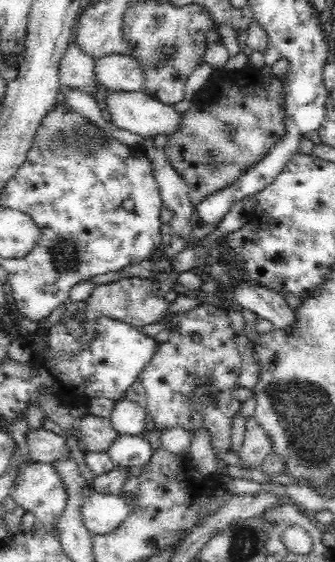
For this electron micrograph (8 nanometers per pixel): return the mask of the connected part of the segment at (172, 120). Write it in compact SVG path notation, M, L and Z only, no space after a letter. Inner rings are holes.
M107 90L103 97L104 108L111 116L109 123L115 129L125 129L131 131L135 135L141 135L148 138L154 138L159 133L169 135L172 131L178 129L182 125L181 113L175 112L171 105L161 103L158 99L153 99L147 95L144 90L137 91L113 91Z

